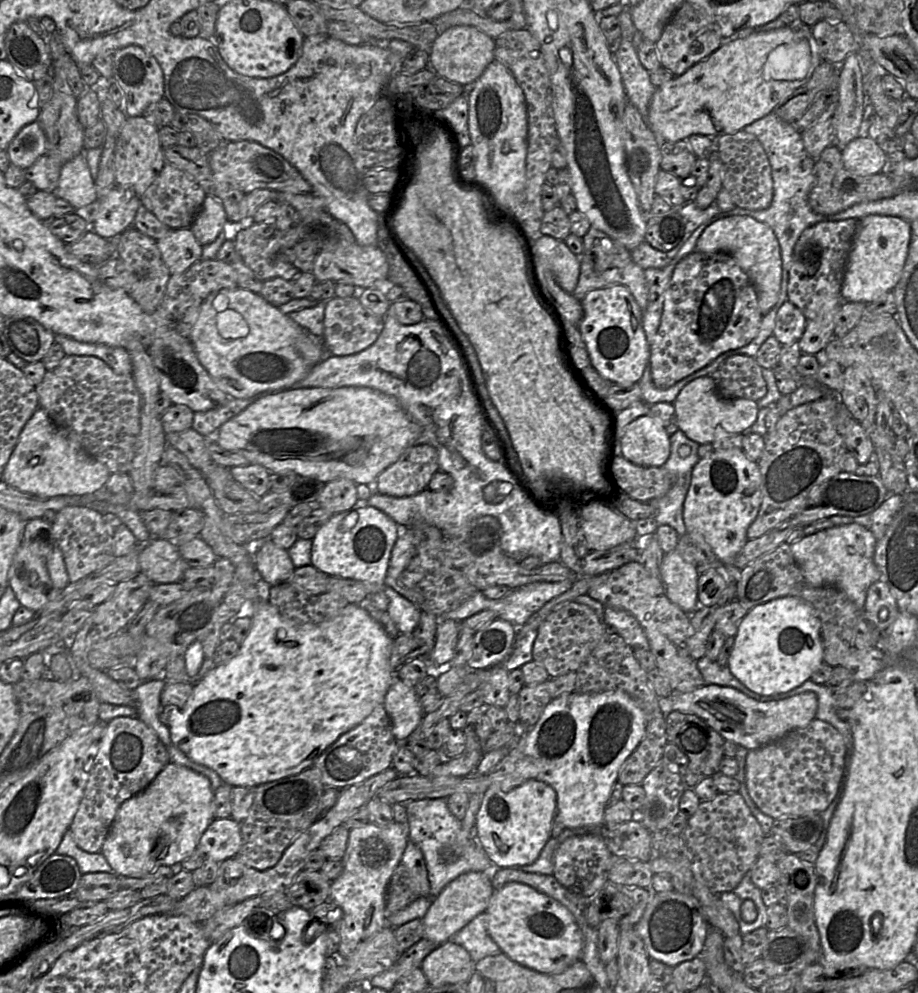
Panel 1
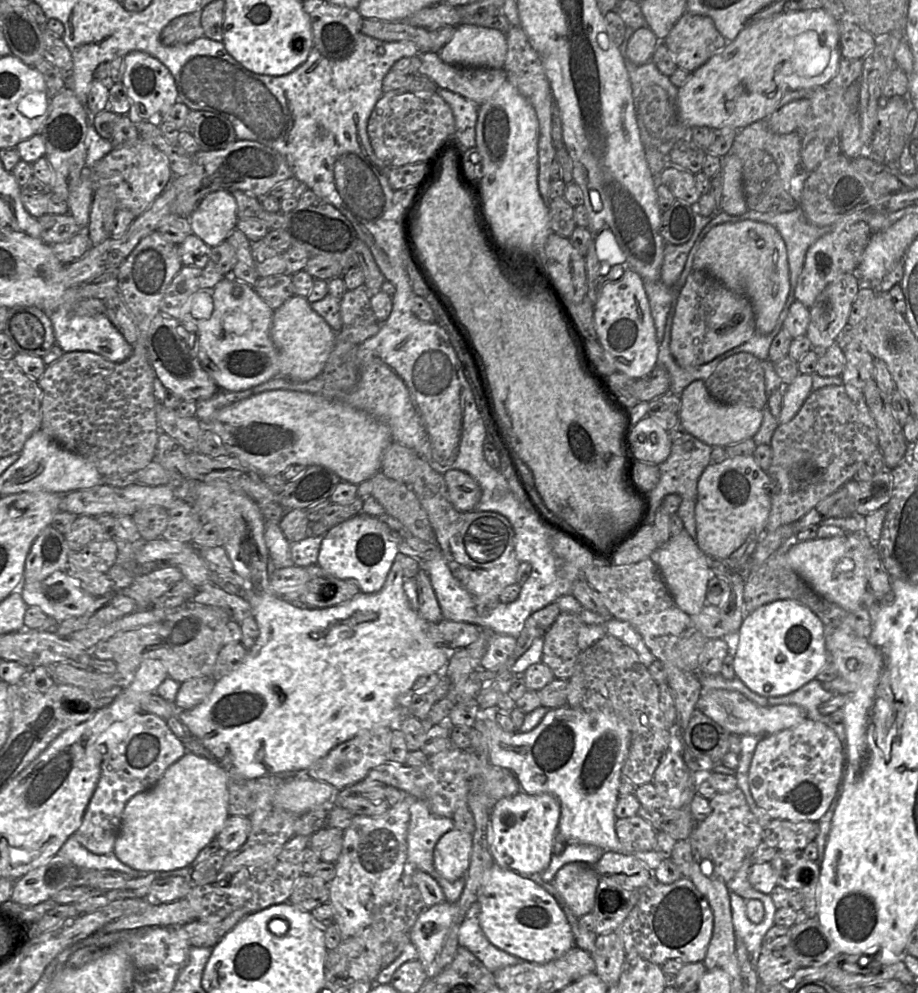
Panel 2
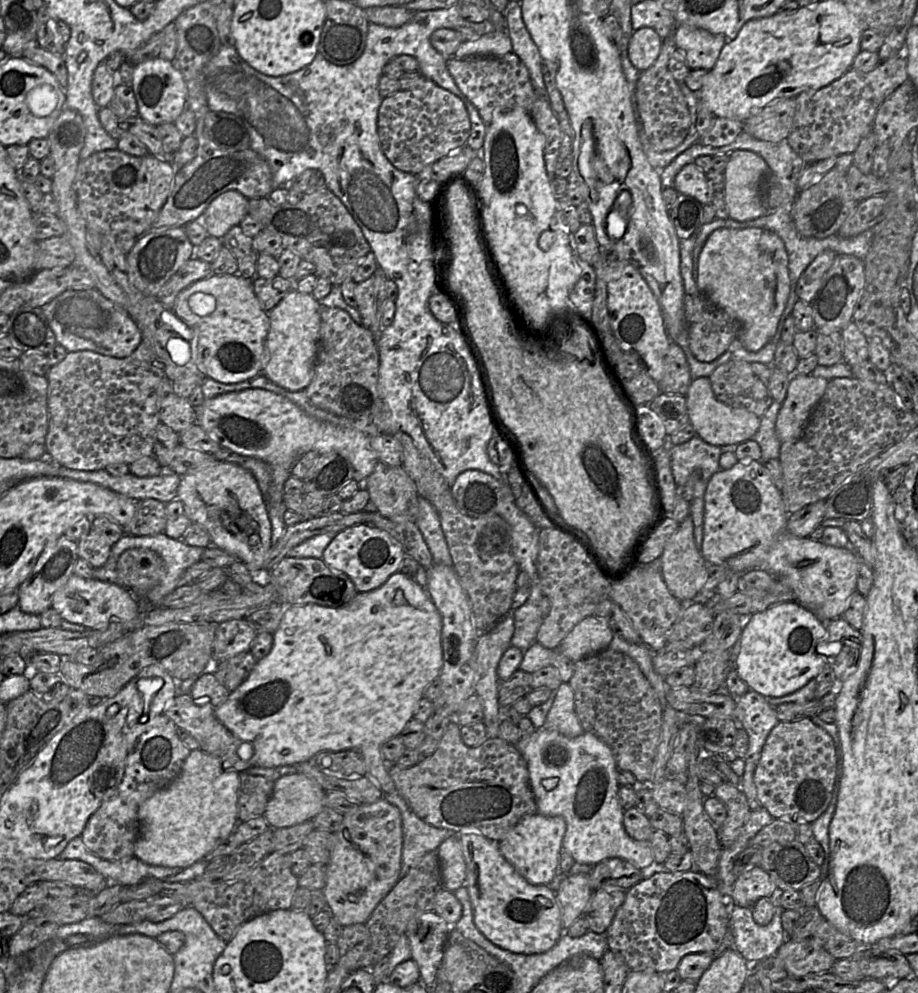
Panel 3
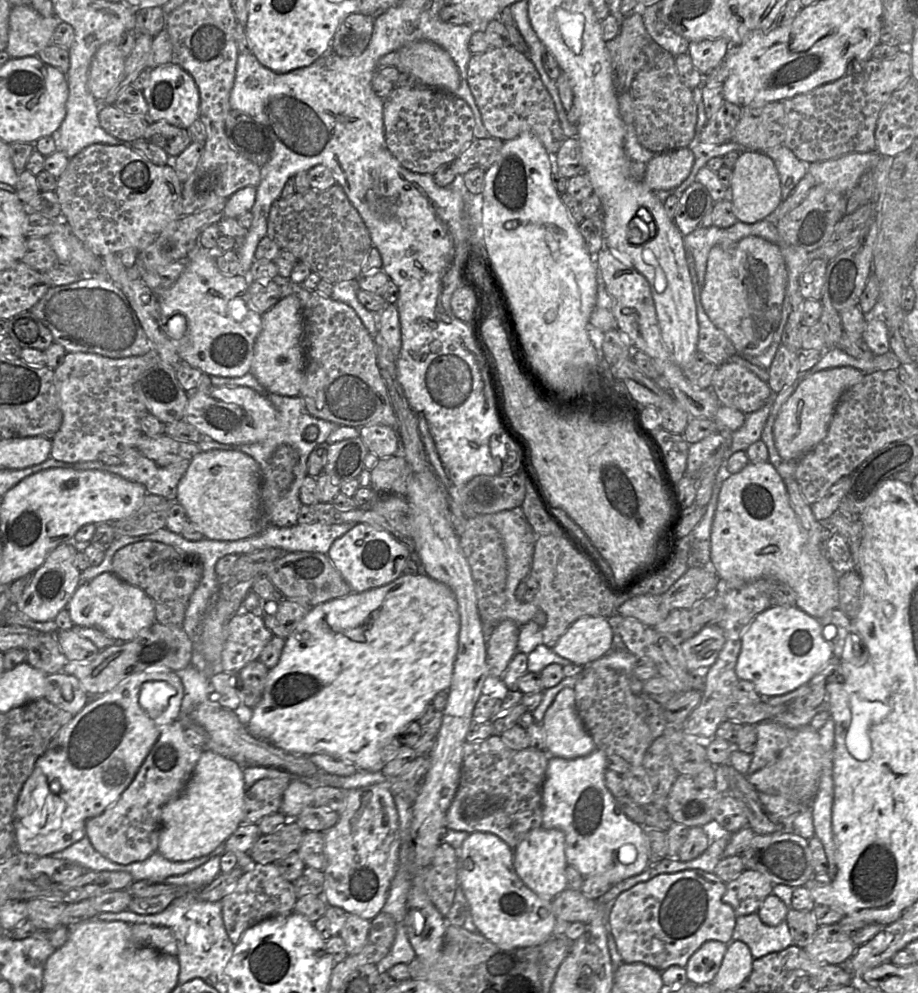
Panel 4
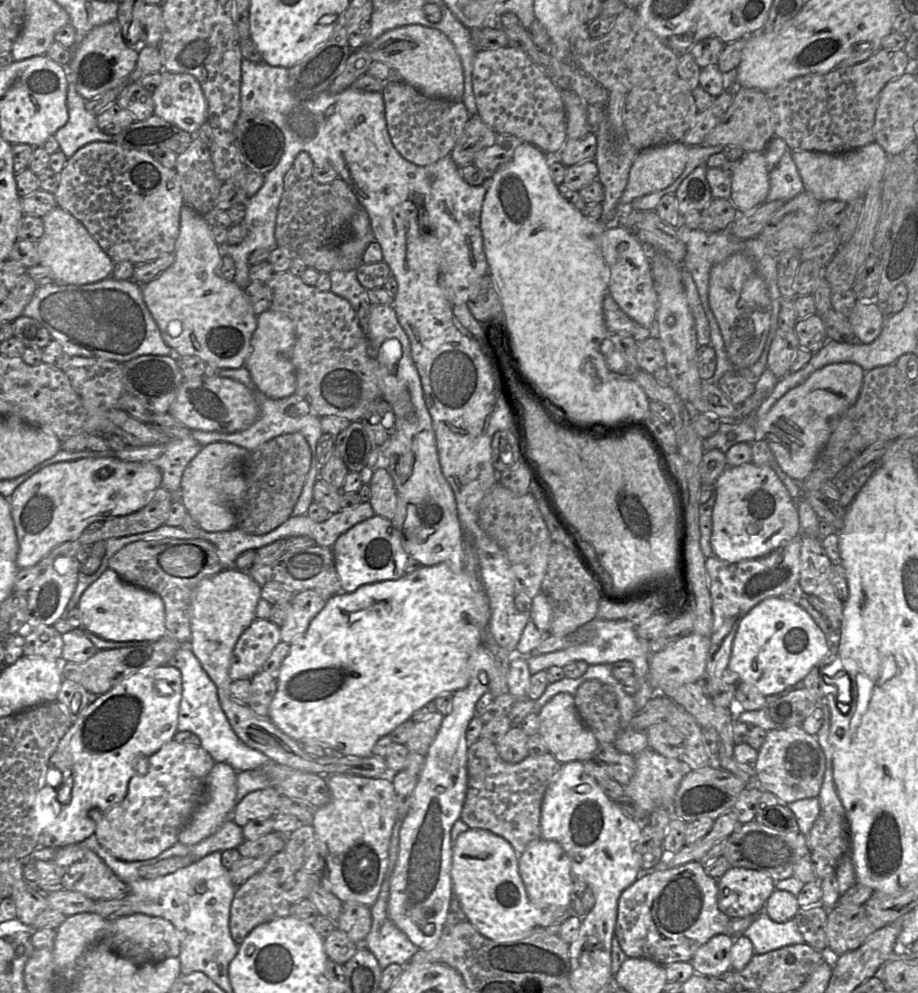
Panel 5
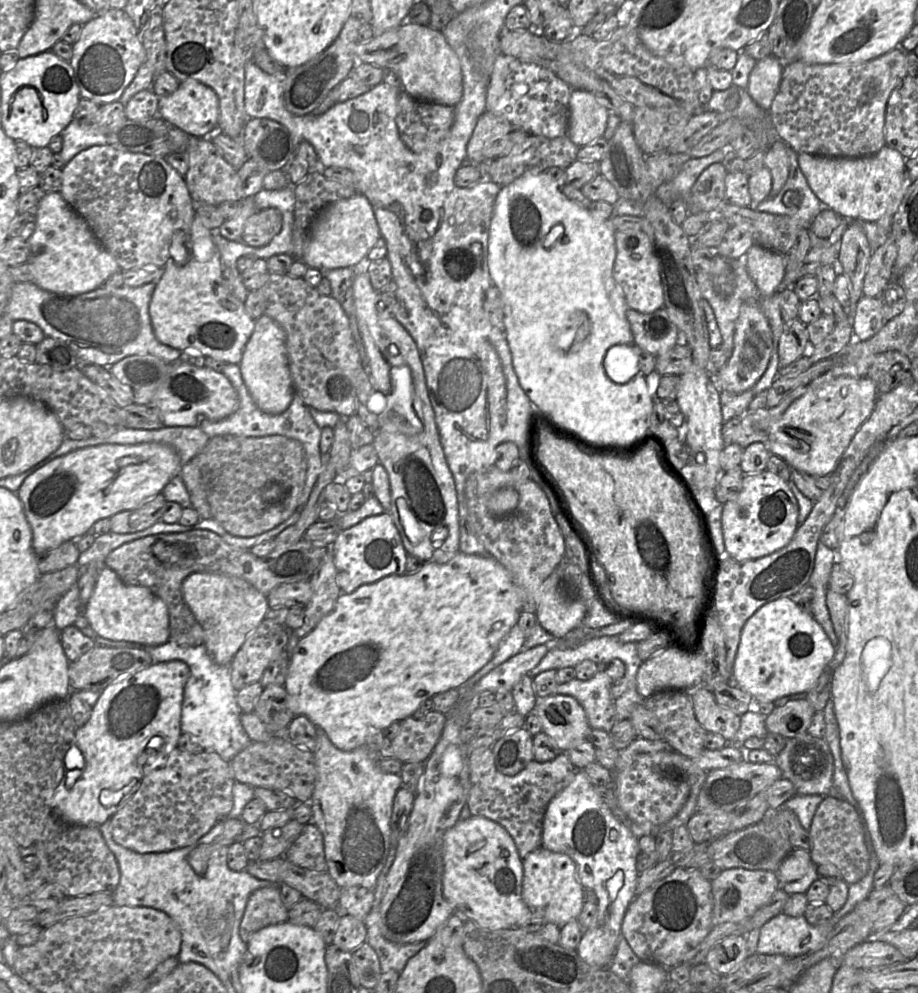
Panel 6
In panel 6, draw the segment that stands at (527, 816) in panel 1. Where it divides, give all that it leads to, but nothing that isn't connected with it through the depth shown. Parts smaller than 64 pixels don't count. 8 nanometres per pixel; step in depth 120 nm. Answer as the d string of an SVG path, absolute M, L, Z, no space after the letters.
M542 846L530 852L523 859L522 898L532 912L543 916L546 923L562 927L571 920L577 920L585 897L575 862L566 854Z

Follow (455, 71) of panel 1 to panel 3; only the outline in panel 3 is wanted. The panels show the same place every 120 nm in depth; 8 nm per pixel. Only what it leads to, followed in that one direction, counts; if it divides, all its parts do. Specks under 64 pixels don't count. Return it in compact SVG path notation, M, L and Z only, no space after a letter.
M495 30L477 40L462 42L454 53L457 59L475 56L503 56L513 52L512 42L507 31Z

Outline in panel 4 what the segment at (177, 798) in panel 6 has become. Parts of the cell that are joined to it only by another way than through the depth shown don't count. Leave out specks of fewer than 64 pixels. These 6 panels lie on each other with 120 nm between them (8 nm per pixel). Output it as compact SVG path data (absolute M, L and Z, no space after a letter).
M179 720L164 727L133 781L118 800L102 814L87 821L86 837L102 856L126 865L143 861L157 851L161 810L184 791L206 749L188 744L183 729Z

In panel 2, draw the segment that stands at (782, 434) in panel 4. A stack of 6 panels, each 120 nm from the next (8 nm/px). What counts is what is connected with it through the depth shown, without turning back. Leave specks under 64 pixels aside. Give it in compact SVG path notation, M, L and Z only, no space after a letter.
M798 374L787 386L783 386L783 402L779 424L789 422L800 410L812 389L812 374Z

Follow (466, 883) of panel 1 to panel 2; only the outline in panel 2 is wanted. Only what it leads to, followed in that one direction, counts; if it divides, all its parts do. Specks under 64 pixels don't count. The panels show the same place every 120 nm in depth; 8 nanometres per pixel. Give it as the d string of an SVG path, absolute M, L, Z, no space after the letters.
M444 901L427 907L408 933L427 977L428 969L439 953L456 913L457 902Z

